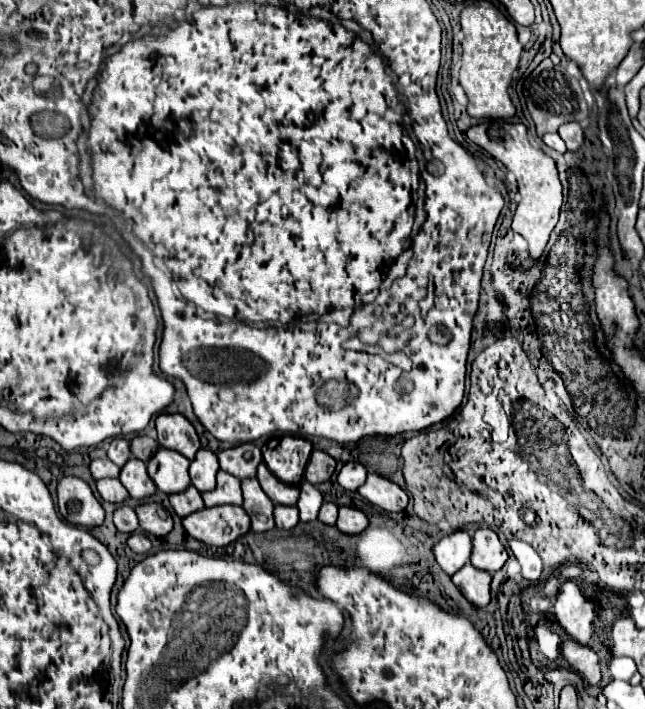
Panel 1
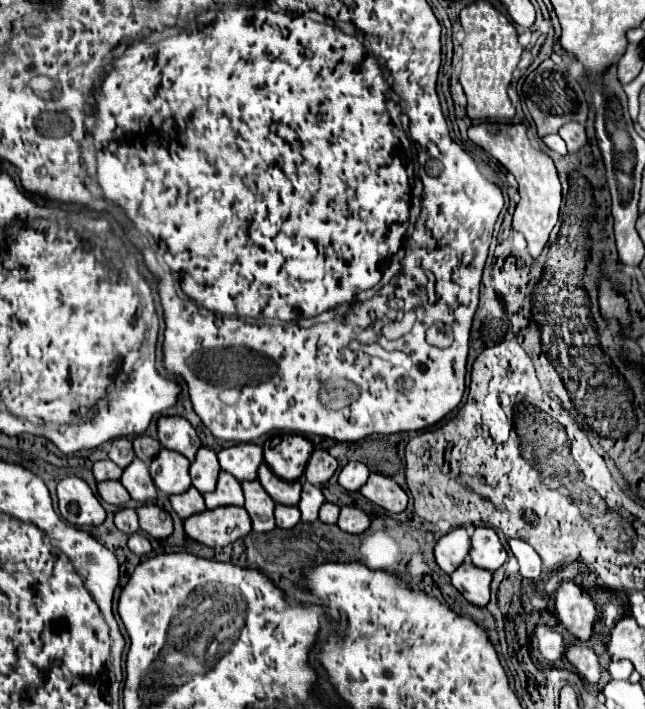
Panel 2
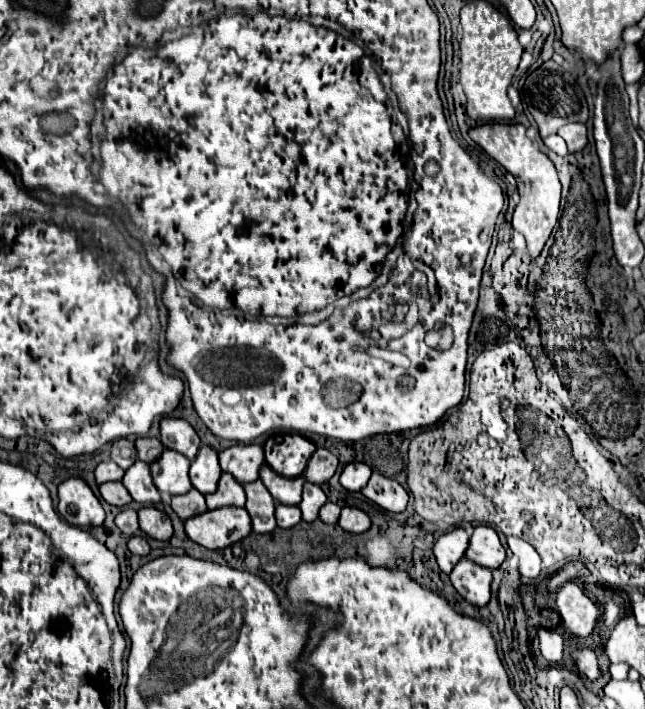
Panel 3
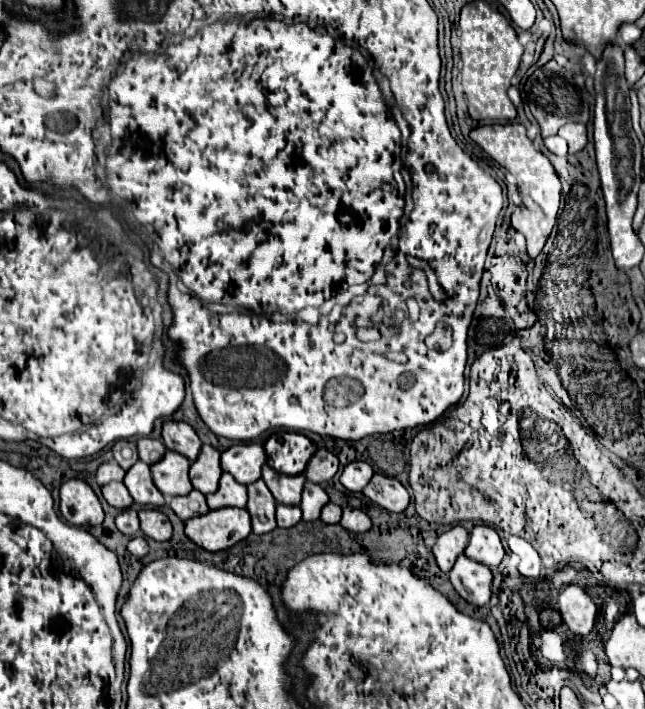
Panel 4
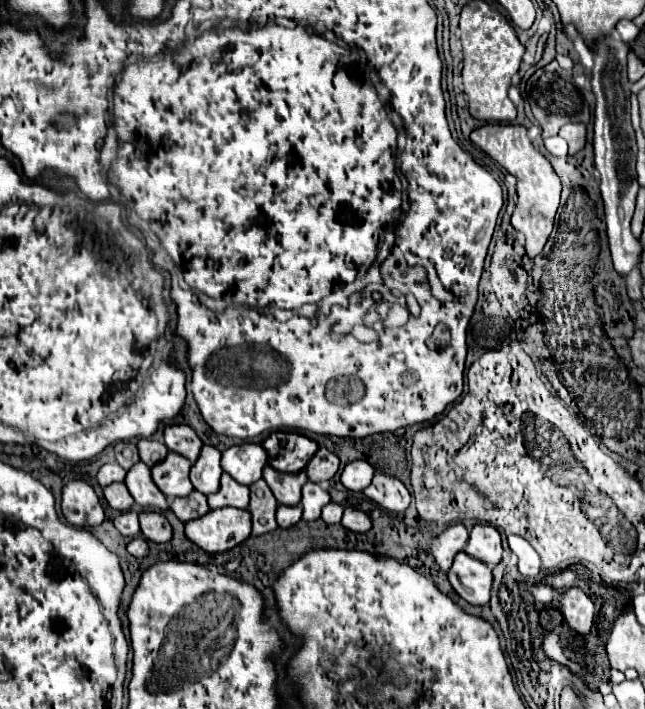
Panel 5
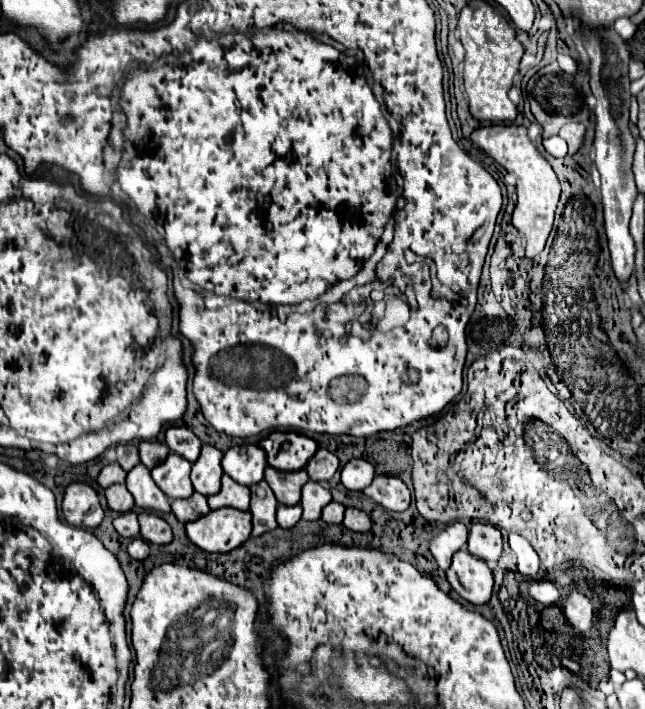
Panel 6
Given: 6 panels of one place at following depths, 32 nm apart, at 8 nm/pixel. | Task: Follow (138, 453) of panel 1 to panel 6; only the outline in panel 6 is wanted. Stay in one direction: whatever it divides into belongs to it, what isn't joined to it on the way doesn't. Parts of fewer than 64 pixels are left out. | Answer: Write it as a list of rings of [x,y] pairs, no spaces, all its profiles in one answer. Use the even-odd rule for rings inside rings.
[[[142,440],[138,444],[138,450],[140,450],[140,462],[150,470],[158,466],[162,460],[166,460],[166,456],[170,454],[170,448],[164,442],[156,440]]]

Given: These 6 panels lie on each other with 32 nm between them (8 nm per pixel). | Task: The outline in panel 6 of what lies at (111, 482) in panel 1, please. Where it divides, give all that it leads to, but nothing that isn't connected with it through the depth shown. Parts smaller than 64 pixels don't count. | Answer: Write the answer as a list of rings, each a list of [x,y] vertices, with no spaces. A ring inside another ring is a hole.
[[[112,484],[110,488],[104,490],[104,494],[108,500],[108,506],[116,512],[128,512],[134,508],[134,500],[124,484]]]

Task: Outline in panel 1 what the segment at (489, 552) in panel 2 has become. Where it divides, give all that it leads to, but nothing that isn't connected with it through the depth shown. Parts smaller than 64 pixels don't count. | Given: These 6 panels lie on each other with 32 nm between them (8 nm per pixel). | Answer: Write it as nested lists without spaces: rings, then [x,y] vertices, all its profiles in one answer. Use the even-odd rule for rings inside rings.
[[[490,528],[476,530],[472,536],[472,544],[474,544],[474,548],[472,548],[472,560],[470,562],[478,570],[494,574],[508,560],[506,548],[502,546],[498,534]]]

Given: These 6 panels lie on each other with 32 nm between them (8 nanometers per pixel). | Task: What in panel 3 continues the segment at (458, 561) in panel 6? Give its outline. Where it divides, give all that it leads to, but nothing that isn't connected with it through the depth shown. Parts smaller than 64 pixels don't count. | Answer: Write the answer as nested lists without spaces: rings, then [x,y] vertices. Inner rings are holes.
[[[462,558],[462,562],[458,562],[458,566],[450,572],[450,580],[466,602],[474,606],[486,606],[490,602],[492,572],[472,560]]]

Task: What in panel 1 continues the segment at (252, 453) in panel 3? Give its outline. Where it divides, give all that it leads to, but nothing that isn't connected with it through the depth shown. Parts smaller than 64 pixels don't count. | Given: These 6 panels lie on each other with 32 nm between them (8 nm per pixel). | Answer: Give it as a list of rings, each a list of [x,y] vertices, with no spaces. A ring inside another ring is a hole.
[[[240,444],[218,452],[218,460],[222,470],[244,480],[256,476],[256,468],[262,462],[262,452],[256,444]]]

